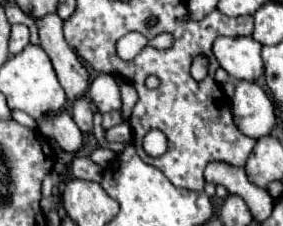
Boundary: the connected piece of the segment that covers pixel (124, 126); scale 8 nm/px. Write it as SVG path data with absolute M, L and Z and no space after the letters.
M122 122L110 130L106 130L106 140L108 142L128 142L132 140L132 128L128 122Z

